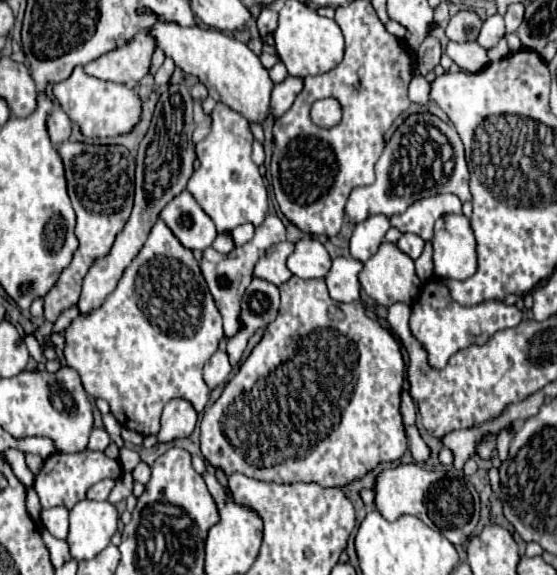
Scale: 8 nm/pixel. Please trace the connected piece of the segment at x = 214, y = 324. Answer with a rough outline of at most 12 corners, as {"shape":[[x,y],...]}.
{"shape":[[162,220],[64,358],[124,428],[204,410],[222,316]]}

